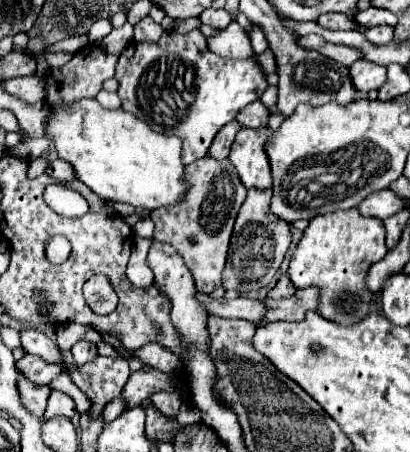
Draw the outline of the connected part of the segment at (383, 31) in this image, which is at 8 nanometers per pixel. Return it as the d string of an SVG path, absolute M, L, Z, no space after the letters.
M380 25L380 27L368 29L368 31L364 33L364 37L366 37L372 45L386 45L386 43L392 41L392 33L394 33L392 27L384 27L384 25Z

